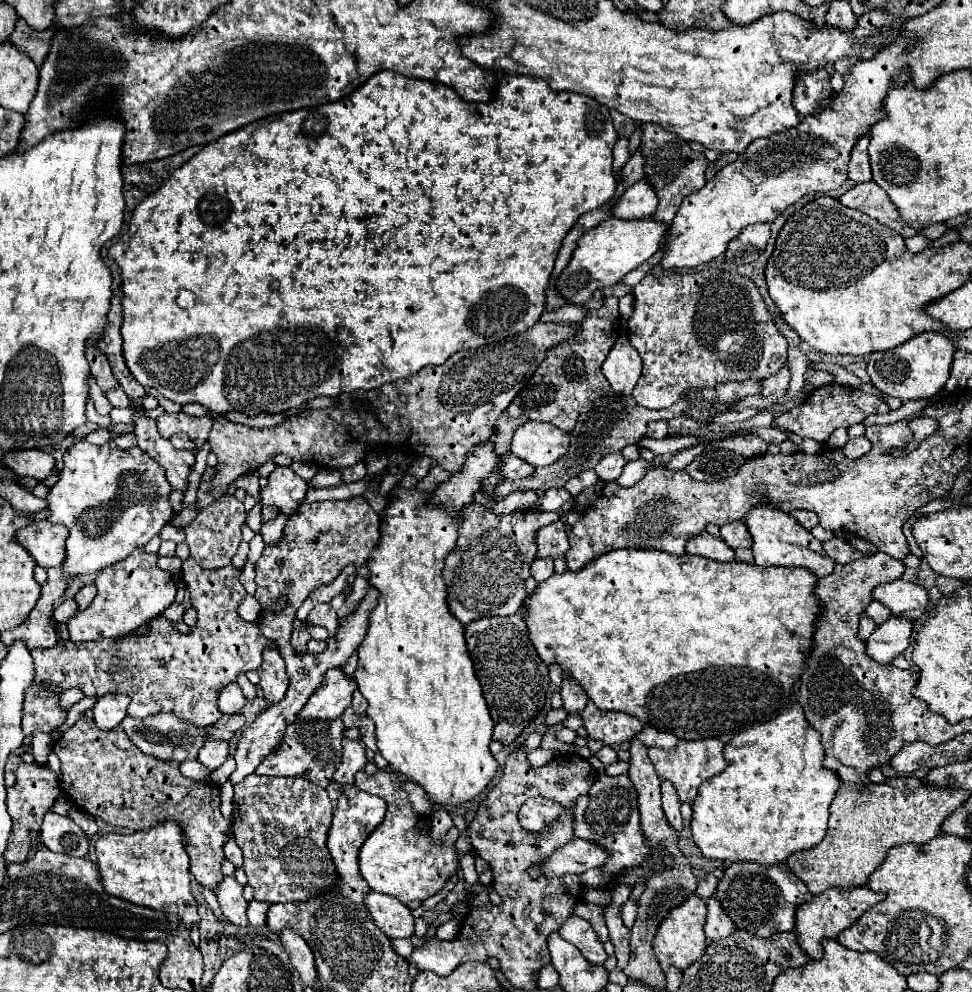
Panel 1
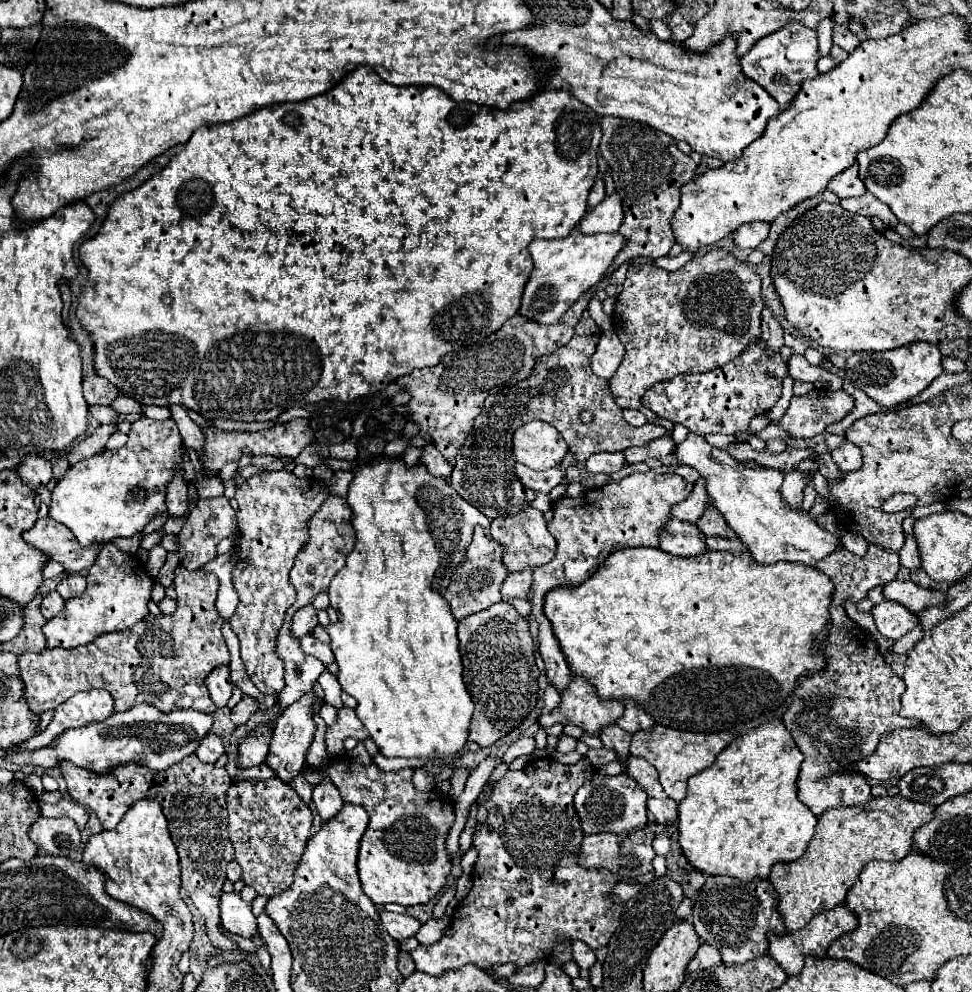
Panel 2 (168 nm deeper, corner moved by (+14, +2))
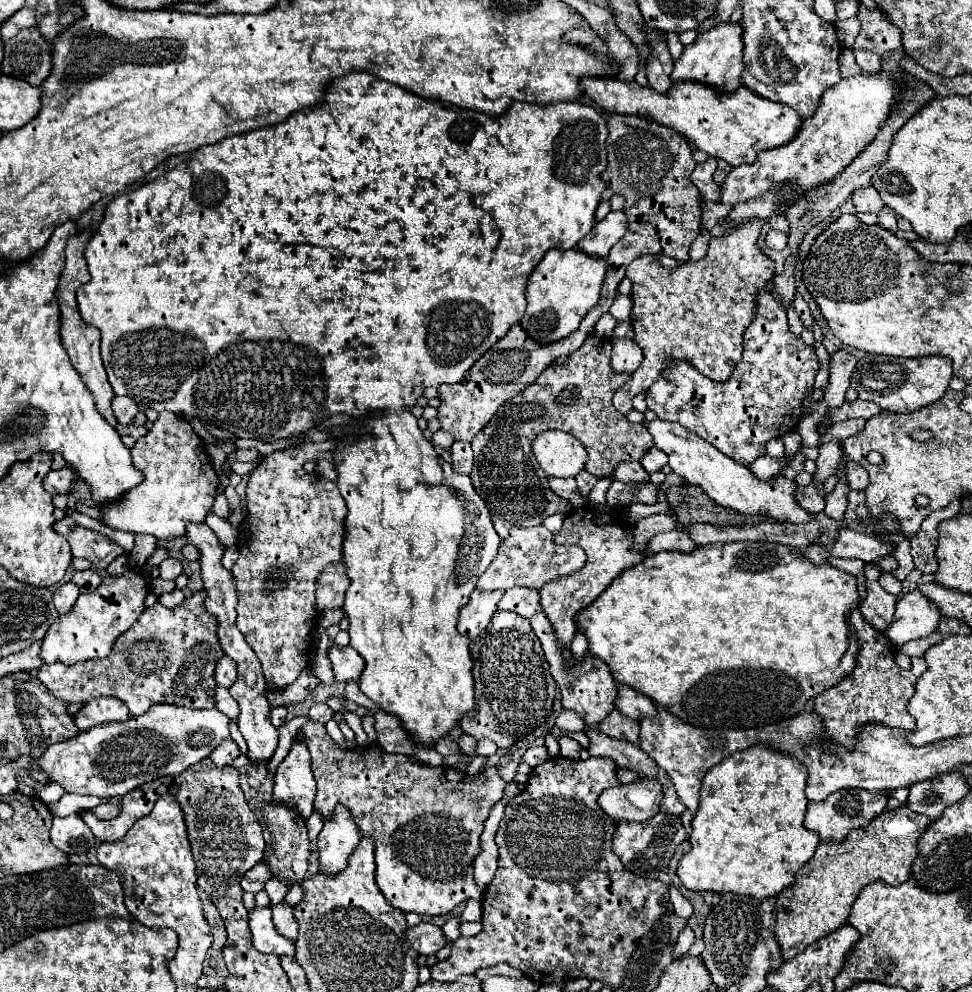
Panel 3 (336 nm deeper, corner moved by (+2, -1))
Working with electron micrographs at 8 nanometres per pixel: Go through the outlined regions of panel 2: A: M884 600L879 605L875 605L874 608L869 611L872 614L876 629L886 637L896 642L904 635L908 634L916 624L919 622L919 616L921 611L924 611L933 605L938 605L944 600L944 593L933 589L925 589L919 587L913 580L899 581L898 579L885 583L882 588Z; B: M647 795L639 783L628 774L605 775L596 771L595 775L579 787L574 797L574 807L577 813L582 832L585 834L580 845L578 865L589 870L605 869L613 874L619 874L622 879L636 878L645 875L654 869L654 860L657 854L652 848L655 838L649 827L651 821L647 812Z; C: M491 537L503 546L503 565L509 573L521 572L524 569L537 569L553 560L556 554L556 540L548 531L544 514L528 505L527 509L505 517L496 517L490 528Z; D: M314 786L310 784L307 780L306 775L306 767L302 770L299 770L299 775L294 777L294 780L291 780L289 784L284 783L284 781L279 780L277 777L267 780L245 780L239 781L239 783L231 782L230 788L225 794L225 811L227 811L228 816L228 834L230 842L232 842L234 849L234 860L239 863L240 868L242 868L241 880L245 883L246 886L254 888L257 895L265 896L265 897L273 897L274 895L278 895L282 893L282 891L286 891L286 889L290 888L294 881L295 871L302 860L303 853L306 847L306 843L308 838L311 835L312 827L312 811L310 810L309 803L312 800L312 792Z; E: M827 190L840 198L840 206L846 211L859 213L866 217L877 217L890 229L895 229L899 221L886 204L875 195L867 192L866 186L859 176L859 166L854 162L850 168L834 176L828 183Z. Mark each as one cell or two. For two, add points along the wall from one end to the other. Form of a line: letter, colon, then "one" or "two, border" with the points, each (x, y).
A: two, border (885, 600), (895, 600), (917, 615)
B: two, border (648, 824), (643, 824), (624, 836), (607, 831), (585, 834)
C: one
D: two, border (290, 783), (295, 792), (308, 804)
E: two, border (867, 192), (859, 196), (843, 197), (840, 200)

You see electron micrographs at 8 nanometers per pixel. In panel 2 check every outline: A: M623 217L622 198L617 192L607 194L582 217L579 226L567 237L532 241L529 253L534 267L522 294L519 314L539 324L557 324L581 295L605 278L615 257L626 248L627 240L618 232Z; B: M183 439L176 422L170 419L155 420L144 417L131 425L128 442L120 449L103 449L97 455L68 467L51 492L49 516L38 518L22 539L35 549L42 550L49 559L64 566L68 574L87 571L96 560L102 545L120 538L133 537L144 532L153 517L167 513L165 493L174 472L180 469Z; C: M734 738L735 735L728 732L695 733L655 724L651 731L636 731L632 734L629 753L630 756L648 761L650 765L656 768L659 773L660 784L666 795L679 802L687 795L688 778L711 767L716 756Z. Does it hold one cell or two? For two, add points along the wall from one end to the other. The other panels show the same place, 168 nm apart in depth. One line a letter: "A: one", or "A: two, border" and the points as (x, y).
A: two, border (576, 228), (586, 233), (617, 232)
B: two, border (48, 516), (64, 524), (80, 545), (84, 547), (97, 544), (100, 546)
C: one

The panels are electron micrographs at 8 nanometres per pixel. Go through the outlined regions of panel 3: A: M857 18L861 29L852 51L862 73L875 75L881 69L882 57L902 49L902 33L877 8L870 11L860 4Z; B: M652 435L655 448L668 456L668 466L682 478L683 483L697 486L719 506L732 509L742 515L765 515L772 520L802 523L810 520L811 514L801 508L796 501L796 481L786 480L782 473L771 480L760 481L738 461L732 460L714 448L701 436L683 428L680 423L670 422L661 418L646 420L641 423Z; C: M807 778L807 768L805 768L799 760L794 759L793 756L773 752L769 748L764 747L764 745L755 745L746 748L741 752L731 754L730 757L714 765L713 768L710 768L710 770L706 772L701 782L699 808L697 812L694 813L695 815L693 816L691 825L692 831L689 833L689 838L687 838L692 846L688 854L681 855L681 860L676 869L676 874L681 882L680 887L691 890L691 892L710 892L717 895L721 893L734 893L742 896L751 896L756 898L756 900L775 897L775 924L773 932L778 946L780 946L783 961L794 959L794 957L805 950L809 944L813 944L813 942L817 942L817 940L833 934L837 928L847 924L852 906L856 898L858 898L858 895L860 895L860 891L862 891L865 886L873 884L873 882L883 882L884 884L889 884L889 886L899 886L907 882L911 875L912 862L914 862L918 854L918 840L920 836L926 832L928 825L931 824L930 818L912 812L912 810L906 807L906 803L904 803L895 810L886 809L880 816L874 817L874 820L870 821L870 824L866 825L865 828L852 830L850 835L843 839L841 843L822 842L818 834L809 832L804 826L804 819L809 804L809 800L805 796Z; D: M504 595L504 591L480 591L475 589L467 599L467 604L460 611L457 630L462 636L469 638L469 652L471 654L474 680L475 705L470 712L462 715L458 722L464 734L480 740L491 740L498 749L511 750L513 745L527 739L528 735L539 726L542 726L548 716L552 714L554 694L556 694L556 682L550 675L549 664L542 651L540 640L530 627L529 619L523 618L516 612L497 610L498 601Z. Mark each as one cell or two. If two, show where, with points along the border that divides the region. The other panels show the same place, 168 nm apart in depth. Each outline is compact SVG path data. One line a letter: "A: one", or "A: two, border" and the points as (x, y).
A: two, border (853, 51), (861, 48), (875, 51), (881, 57)
B: one
C: two, border (820, 841), (814, 853), (794, 875), (794, 881), (775, 897)
D: two, border (497, 610), (492, 615), (485, 630), (471, 641)

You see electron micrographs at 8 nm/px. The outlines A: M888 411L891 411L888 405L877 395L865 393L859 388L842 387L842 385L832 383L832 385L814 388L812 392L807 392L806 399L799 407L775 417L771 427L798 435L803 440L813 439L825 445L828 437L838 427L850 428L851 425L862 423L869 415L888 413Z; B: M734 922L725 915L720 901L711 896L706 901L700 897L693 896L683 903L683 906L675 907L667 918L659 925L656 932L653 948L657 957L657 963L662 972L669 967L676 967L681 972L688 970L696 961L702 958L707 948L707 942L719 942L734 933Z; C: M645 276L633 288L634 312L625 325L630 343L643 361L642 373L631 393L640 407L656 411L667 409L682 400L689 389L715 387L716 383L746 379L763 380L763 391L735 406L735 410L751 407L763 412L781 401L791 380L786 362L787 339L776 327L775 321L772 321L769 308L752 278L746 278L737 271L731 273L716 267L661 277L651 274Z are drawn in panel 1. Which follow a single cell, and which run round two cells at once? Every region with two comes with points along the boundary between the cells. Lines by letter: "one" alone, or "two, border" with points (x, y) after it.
A: one
B: two, border (705, 901), (706, 918), (703, 931), (707, 941)
C: two, border (785, 363), (774, 371), (763, 380)

